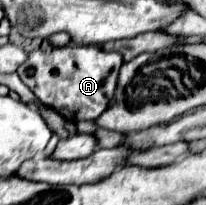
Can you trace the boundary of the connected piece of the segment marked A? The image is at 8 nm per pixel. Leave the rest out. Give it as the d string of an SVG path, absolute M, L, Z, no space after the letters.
M68 44L64 48L54 48L50 54L40 50L30 52L28 60L18 68L18 76L38 100L56 108L66 120L78 122L94 120L108 108L122 64L124 58L118 52L104 52L100 46Z

